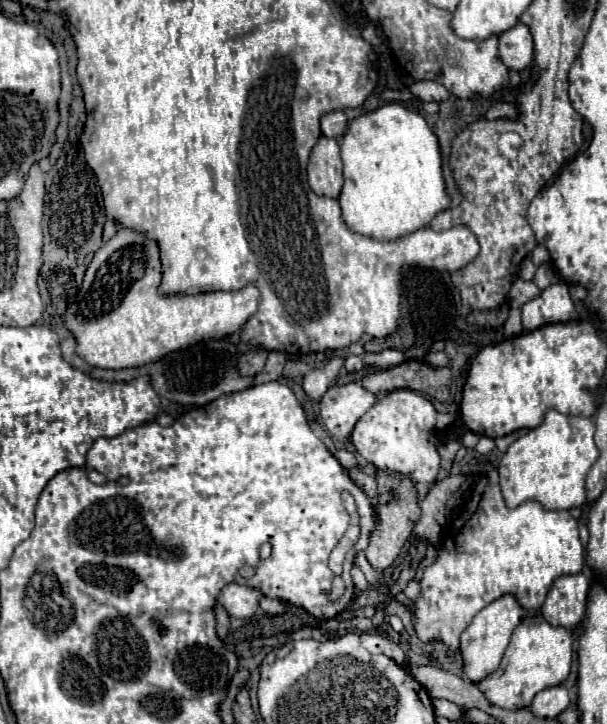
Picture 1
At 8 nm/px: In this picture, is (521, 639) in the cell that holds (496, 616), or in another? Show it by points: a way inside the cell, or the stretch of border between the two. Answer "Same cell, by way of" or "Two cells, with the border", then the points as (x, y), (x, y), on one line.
Two cells, with the border (478, 685), (484, 678), (491, 676), (492, 672), (498, 670), (514, 630), (526, 615)

